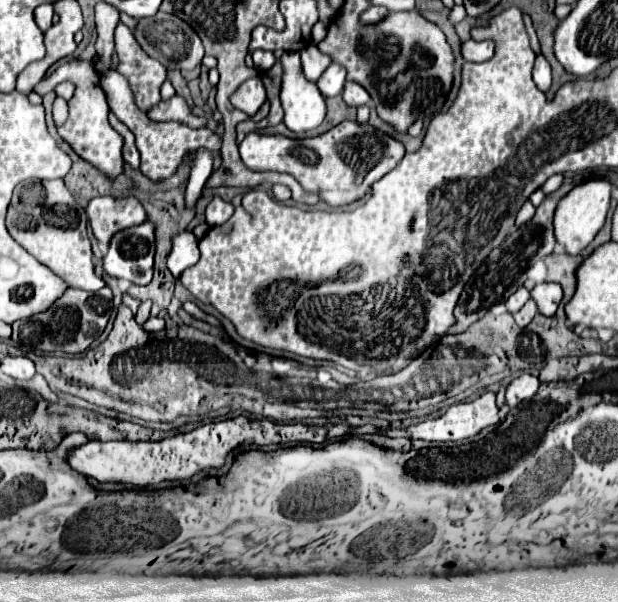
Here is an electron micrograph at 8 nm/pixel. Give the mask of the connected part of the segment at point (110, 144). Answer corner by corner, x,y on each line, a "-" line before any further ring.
69,61
61,67
57,67
47,79
43,79
39,85
57,85
61,81
73,81
77,85
73,99
69,101
69,119
63,127
59,127
59,135
77,151
79,157
101,169
103,173
109,173
109,177
117,177
124,168
122,156
123,137
111,127
109,123
109,105
105,99
105,93
99,85
99,75
93,69
93,61

